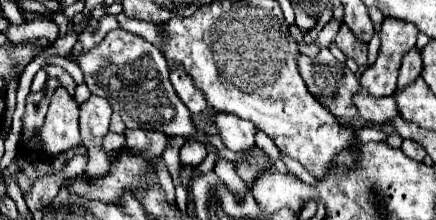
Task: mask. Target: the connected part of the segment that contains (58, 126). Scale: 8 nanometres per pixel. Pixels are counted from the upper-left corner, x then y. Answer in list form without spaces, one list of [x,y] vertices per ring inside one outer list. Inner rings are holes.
[[[60,86],[56,88],[44,126],[40,128],[42,152],[46,156],[58,156],[70,148],[82,144],[78,128],[78,102]]]

